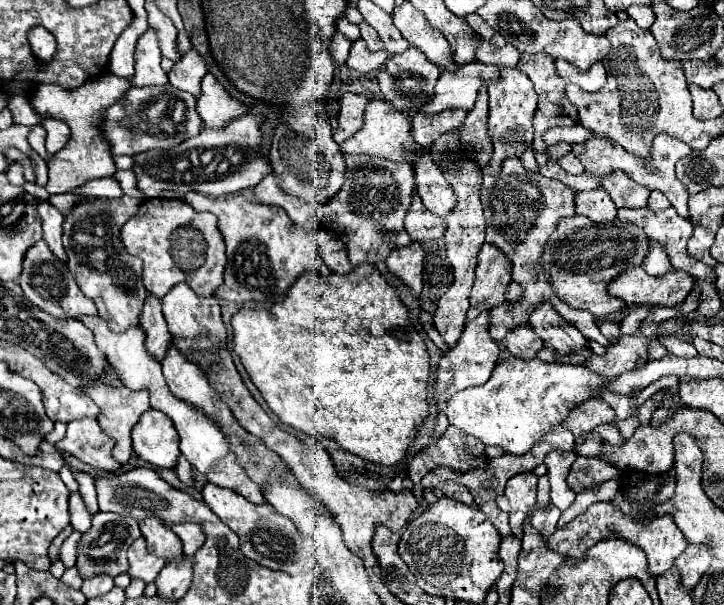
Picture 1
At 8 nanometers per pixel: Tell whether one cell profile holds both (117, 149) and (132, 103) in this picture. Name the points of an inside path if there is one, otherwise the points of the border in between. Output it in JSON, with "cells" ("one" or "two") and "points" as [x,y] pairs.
{"cells":"one","points":[[135,129]]}

